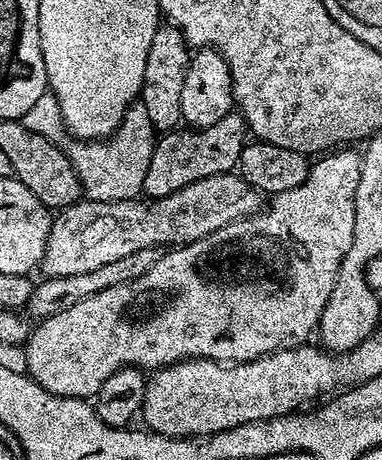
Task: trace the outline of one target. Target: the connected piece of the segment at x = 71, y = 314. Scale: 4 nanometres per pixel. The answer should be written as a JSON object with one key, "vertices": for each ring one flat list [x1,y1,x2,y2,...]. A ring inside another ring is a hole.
{"vertices":[[342,148,337,152,327,153,319,157,310,167,310,175,296,188,288,192,280,192,269,199,270,207,259,209,258,213,247,218,236,220,200,240,190,242,186,246,170,248,163,253,162,258,144,272,136,280,128,284,116,284,116,288,104,288,104,292,96,292,88,296,88,300,80,300,80,304,72,304,64,312,56,312,56,316,41,319,31,329,29,338,24,343,26,351,26,373,34,379,40,388,65,398,80,398,90,400,98,393,98,389,116,372,125,366,136,366,143,372,160,370,171,366,174,362,184,362,187,358,207,358,213,362,251,362,252,360,271,354,277,350,290,350,293,346,301,346,307,341,309,334,318,329,318,320,324,312,324,304,328,304,328,296,332,296,332,288,336,284,336,276,340,272,340,264,352,248,354,229,356,228,356,188,360,185,360,164,362,155,354,148]]}

